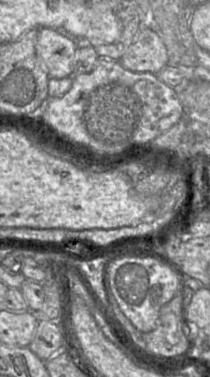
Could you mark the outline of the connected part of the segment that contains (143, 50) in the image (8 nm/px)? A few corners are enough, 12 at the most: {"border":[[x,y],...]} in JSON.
{"border":[[143,26],[120,64],[158,74],[168,64],[160,35]]}

